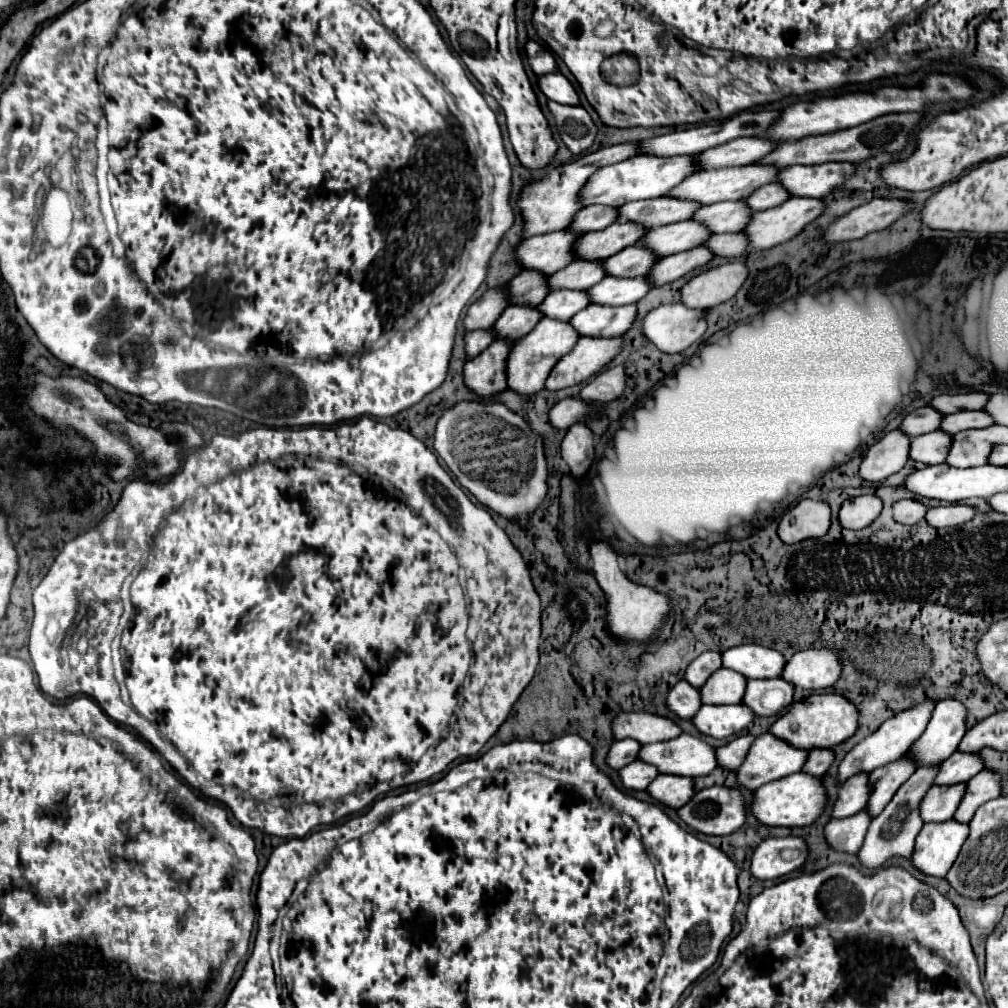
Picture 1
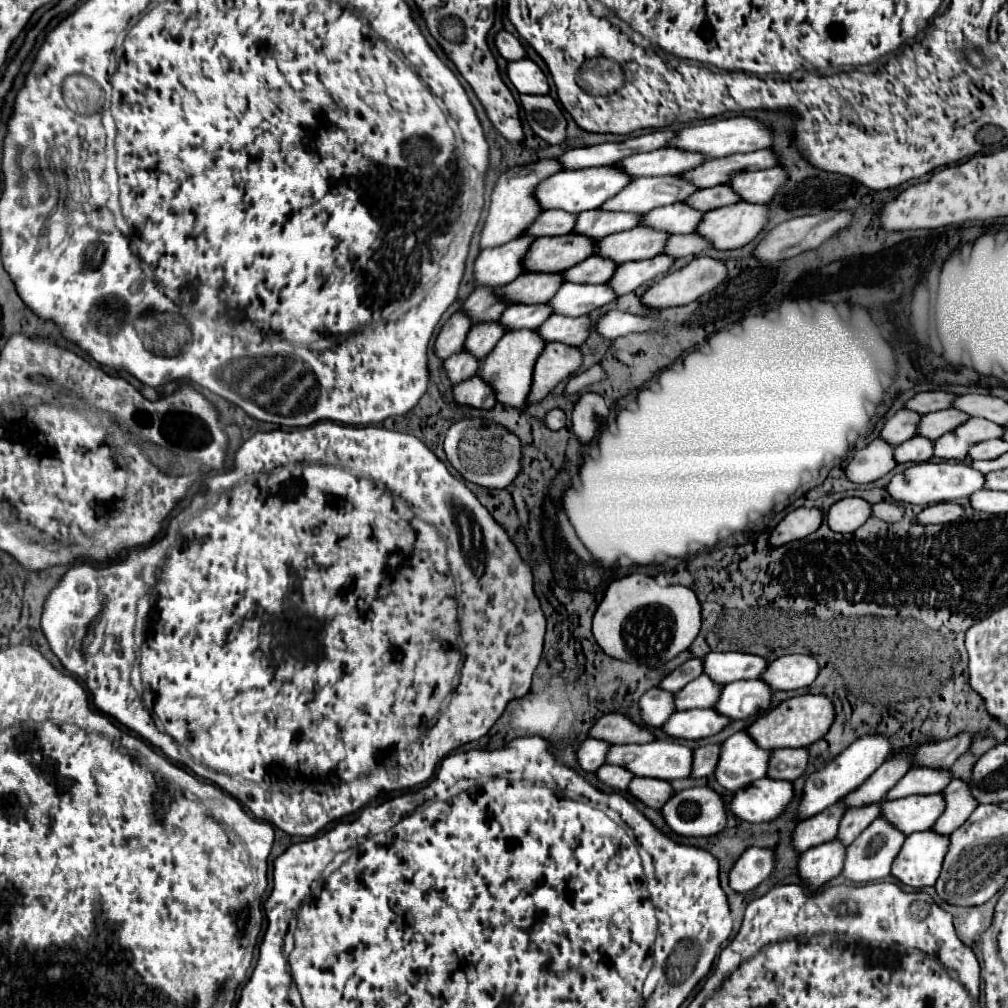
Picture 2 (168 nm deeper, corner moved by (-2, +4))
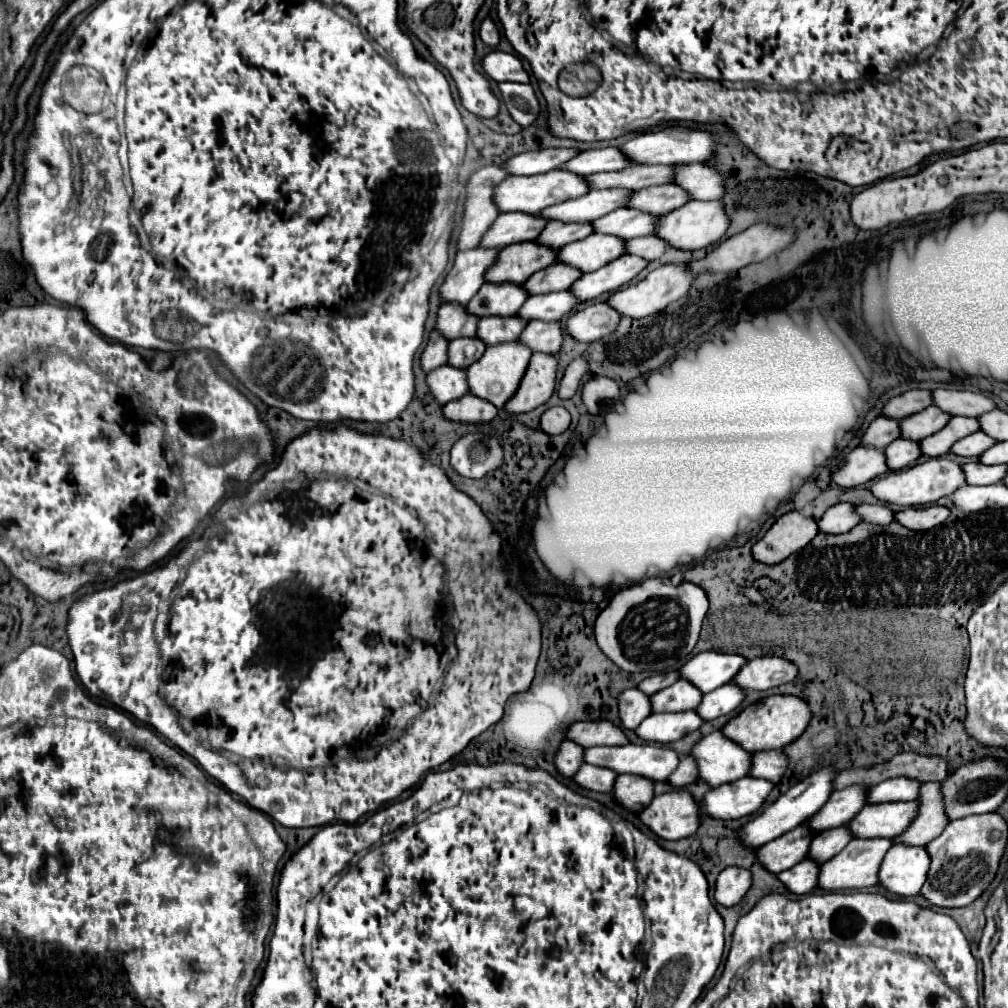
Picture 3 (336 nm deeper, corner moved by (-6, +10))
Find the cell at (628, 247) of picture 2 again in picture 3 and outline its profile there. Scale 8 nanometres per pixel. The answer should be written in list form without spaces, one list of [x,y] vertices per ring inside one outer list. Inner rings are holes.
[[[598,234],[566,244],[558,250],[558,262],[580,268],[582,272],[594,272],[618,256],[626,254],[626,240],[612,234]]]

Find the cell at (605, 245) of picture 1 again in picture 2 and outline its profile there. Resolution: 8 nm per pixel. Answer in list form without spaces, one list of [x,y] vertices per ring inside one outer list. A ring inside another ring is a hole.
[[[564,234],[564,236],[552,236],[552,238],[536,238],[528,250],[528,258],[524,258],[524,272],[562,272],[584,258],[594,254],[596,242],[582,238],[578,234]]]

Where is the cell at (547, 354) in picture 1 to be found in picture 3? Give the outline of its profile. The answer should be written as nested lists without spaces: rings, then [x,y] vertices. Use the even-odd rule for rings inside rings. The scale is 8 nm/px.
[[[520,340],[488,346],[484,356],[468,368],[470,392],[474,396],[490,400],[496,408],[504,408],[504,404],[514,396],[516,388],[520,388],[520,380],[524,378],[524,372],[530,364],[530,358],[532,358],[532,350],[526,344],[522,344]]]

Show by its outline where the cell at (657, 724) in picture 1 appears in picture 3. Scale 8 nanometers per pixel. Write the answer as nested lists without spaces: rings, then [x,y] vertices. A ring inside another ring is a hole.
[[[592,720],[592,722],[574,722],[568,732],[568,740],[582,744],[584,748],[590,746],[624,746],[628,744],[628,736],[610,720]]]

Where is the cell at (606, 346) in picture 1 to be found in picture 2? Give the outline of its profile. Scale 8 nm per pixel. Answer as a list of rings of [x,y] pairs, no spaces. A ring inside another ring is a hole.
[[[560,342],[546,344],[544,352],[536,360],[532,388],[530,388],[526,402],[534,404],[534,402],[540,402],[542,398],[546,398],[552,392],[552,388],[560,380],[564,380],[566,376],[576,372],[580,368],[580,364],[582,364],[582,356],[580,356],[578,348],[564,346]]]

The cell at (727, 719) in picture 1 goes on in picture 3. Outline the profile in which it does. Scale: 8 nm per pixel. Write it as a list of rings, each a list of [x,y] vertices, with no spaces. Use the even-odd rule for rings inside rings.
[[[698,712],[652,714],[640,724],[640,728],[636,728],[636,734],[648,742],[668,744],[698,730],[702,724],[704,720],[698,716]]]

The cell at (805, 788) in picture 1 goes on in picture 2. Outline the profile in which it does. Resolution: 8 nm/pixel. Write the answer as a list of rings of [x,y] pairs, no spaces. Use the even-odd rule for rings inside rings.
[[[760,778],[746,788],[734,792],[726,810],[746,822],[768,822],[782,814],[794,798],[790,782]]]

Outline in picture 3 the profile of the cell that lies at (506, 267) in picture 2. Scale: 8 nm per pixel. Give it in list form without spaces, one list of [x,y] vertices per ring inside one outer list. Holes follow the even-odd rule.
[[[474,248],[458,252],[454,268],[446,276],[446,282],[440,288],[444,302],[468,304],[470,298],[486,282],[484,276],[488,268],[498,260],[502,248]]]

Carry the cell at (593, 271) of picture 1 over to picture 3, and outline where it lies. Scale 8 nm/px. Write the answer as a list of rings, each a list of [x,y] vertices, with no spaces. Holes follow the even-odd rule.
[[[486,282],[480,292],[468,302],[468,312],[484,318],[484,316],[510,316],[516,314],[522,304],[528,298],[528,290],[522,284],[514,282],[502,282],[502,284],[492,284]]]

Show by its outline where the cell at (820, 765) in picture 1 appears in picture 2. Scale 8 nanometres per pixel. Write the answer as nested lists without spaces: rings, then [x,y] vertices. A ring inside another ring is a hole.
[[[782,748],[774,750],[772,758],[768,760],[768,778],[772,780],[786,780],[794,782],[798,776],[804,774],[808,764],[808,750],[806,748]]]

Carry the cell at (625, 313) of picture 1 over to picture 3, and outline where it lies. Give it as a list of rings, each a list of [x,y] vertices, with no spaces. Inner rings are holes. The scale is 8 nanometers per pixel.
[[[530,320],[524,332],[520,334],[520,340],[528,344],[534,352],[548,352],[556,354],[562,348],[564,330],[560,322],[544,322],[544,320]]]

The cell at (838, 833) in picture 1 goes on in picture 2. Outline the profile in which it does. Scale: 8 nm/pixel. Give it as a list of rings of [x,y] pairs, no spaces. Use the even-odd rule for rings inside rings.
[[[826,842],[804,852],[798,860],[798,878],[808,892],[818,892],[822,886],[832,882],[844,864],[846,848],[838,842]]]

